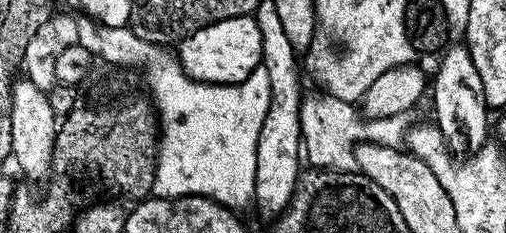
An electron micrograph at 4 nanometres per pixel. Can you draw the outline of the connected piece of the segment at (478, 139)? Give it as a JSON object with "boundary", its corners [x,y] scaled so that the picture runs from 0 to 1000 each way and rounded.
{"boundary":[[[887,189],[870,249],[874,253],[862,330],[858,339],[856,326],[850,373],[850,421],[854,416],[858,433],[854,502],[860,541],[870,554],[874,592],[891,652],[945,644],[962,609],[964,489],[968,489],[955,416],[949,313],[943,309],[927,206],[919,189]]]}

